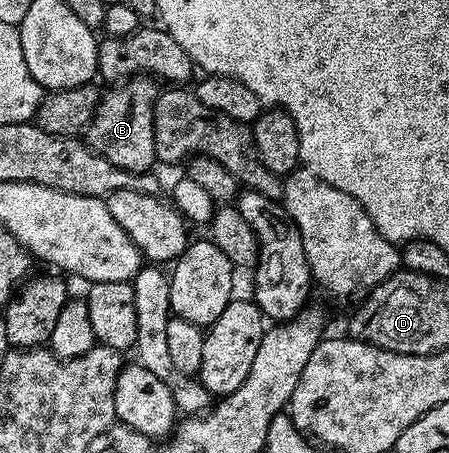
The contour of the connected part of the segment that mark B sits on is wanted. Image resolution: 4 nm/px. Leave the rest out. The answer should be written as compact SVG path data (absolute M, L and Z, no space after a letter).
M135 76L110 88L98 100L92 120L86 125L84 141L104 160L116 164L133 174L145 174L155 165L154 156L154 101L158 99L160 86L153 77Z

